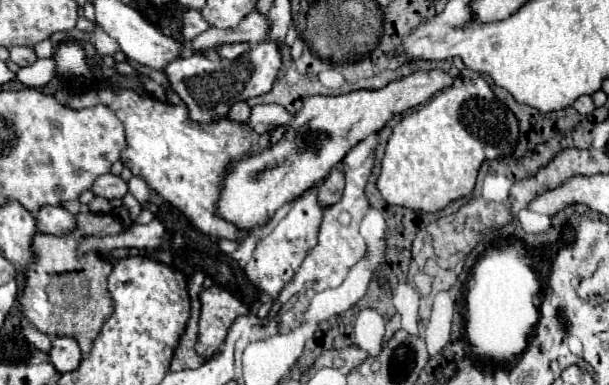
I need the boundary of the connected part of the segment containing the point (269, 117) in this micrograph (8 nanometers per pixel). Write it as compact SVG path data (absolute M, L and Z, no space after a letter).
M256 105L250 111L248 125L258 133L270 133L272 127L286 125L288 123L288 111L280 105Z

